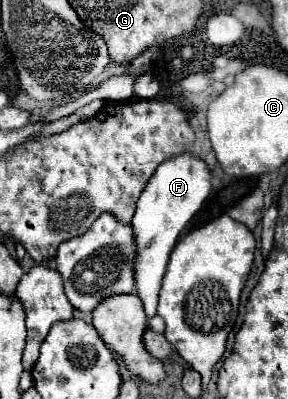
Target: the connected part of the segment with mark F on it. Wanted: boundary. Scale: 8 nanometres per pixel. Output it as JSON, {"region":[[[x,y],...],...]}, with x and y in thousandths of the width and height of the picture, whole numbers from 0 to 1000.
{"region":[[[635,381],[622,391],[573,401],[538,426],[503,476],[490,481],[455,561],[476,602],[476,657],[469,657],[476,742],[497,752],[517,797],[538,792],[545,777],[545,737],[587,657],[587,637],[615,607],[622,581],[642,571],[642,561],[677,541],[712,496],[733,486],[733,446],[740,426],[712,411],[712,401],[698,401],[684,386]]]}

